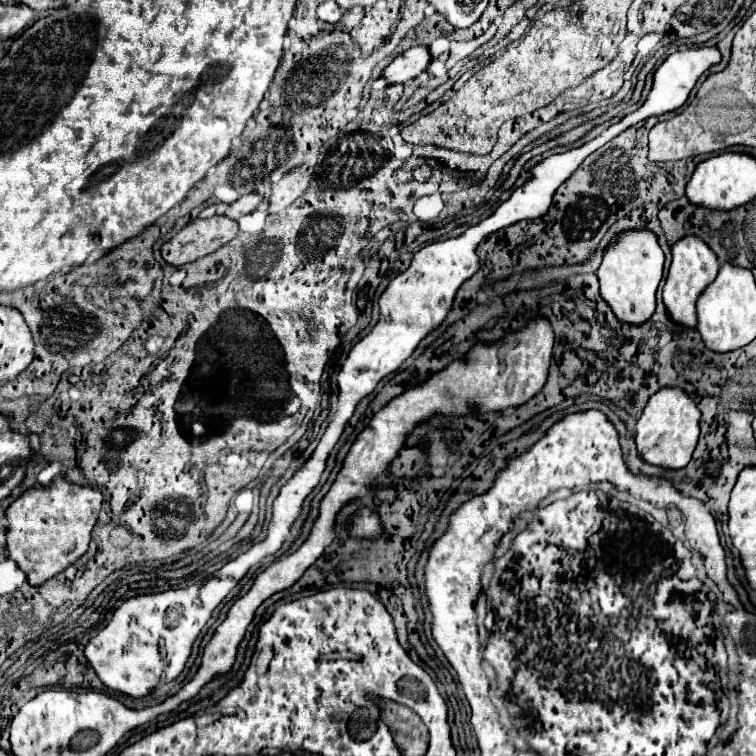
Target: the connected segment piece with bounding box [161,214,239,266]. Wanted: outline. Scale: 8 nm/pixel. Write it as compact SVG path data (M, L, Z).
M213 216L213 218L195 218L191 220L187 226L183 226L181 232L177 232L169 242L163 244L161 248L161 254L163 258L173 264L173 266L183 266L183 264L189 264L189 262L195 262L197 258L201 256L207 256L211 252L215 252L217 248L225 246L227 242L231 242L235 236L239 234L239 224L227 216Z

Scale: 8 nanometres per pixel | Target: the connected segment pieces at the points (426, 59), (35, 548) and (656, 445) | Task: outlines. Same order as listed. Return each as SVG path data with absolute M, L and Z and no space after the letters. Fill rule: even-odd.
M413 46L407 52L399 54L383 72L383 76L391 82L391 84L403 84L415 76L419 76L421 72L427 70L427 66L431 64L431 54L427 46Z
M57 478L51 486L27 490L7 508L7 552L27 574L31 586L45 584L87 552L101 504L103 496L99 490L73 484L67 478Z
M665 386L659 388L643 408L639 420L637 420L637 432L635 442L639 454L657 466L665 468L683 468L689 464L691 454L699 440L699 422L701 412L695 404L695 400L679 386Z

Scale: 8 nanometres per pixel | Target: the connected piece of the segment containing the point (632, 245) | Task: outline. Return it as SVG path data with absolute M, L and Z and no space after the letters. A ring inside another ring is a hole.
M653 230L619 232L603 250L603 262L597 268L601 296L613 308L615 316L629 324L643 324L655 312L655 292L663 276L663 250Z

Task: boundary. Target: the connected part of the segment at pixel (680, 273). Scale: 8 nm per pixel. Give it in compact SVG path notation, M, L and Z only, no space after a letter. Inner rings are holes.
M685 236L681 240L677 240L671 246L673 252L673 262L663 286L663 302L667 306L667 312L671 316L671 320L695 328L697 326L697 314L695 314L695 302L699 298L699 294L705 290L705 286L709 282L713 282L713 278L719 272L719 262L717 262L717 254L697 236Z

